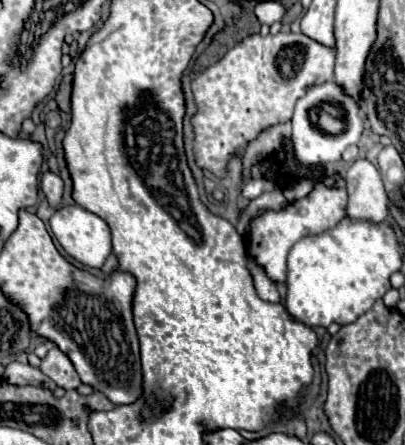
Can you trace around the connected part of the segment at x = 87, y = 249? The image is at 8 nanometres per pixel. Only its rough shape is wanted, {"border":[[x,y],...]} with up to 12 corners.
{"border":[[77,204],[57,210],[51,232],[86,268],[111,254],[111,232]]}

